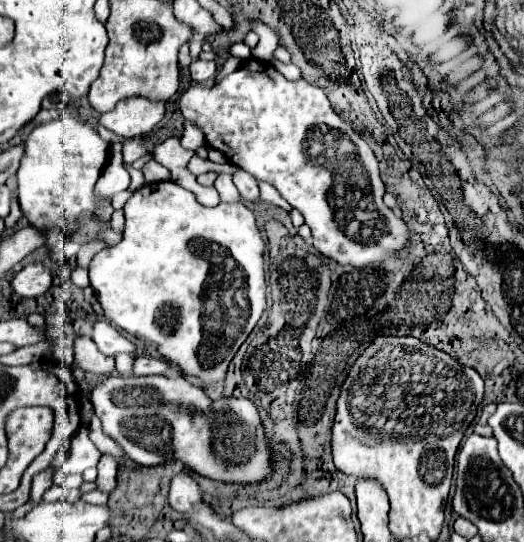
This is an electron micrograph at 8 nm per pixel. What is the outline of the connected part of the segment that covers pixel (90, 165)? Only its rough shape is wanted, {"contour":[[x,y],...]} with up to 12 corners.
{"contour":[[77,117],[25,139],[17,195],[51,233],[95,211],[109,145]]}

